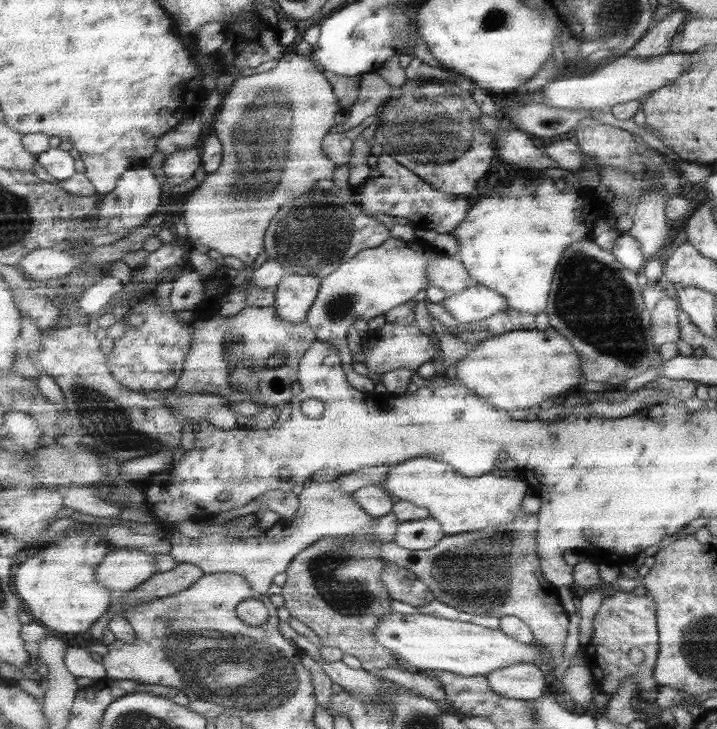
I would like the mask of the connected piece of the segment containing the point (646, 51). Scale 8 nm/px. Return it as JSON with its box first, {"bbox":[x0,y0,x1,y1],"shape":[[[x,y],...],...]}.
{"bbox":[631,6,683,58],"shape":[[[677,6],[669,16],[665,16],[663,20],[655,22],[647,34],[637,42],[637,46],[633,46],[631,56],[633,58],[657,58],[657,56],[665,56],[669,54],[669,44],[677,34],[677,26],[683,24],[683,12]]]}

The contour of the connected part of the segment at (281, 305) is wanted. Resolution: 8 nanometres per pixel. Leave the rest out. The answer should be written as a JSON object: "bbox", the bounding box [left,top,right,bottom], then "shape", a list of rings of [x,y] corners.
{"bbox":[275,274,321,324],"shape":[[[287,274],[279,284],[275,308],[279,316],[287,322],[301,324],[309,320],[309,312],[321,294],[321,278]]]}

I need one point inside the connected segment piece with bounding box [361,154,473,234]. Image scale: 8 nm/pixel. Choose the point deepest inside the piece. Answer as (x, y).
(394, 189)

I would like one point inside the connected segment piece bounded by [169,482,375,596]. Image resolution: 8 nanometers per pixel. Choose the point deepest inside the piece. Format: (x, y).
(326, 511)

